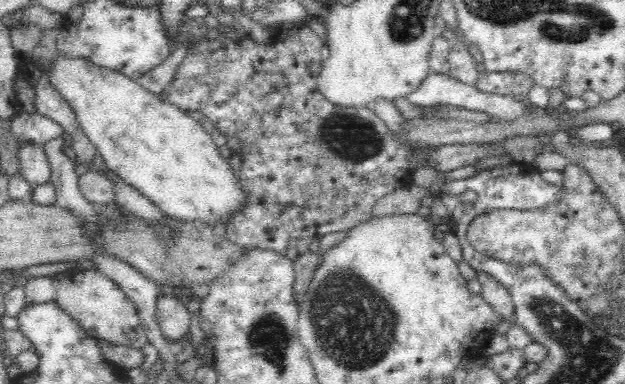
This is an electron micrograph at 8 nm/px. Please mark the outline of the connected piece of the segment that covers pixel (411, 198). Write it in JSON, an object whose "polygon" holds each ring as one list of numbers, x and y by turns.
{"polygon":[[434,182,429,189,411,185,410,187,404,187,386,194,374,204,371,218,388,217,388,215,416,214,420,199,426,197,430,191,440,191,443,184,442,182]]}

